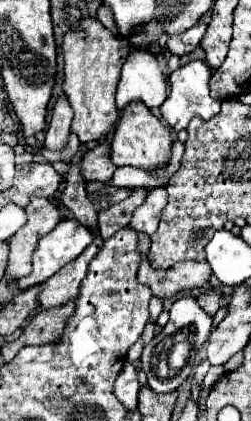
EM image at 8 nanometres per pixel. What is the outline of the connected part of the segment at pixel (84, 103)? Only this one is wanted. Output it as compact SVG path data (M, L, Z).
M93 16L79 20L79 24L69 28L69 32L63 36L63 92L67 94L69 104L75 110L71 132L77 134L83 144L107 138L111 128L117 124L119 110L115 106L115 88L127 56L129 44L107 30Z

